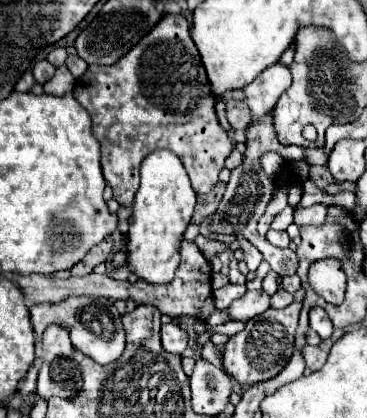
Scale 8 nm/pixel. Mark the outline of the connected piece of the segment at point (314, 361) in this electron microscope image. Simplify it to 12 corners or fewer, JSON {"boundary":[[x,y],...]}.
{"boundary":[[334,329],[320,345],[302,349],[306,367],[312,371],[324,365],[332,347],[346,329]]}

